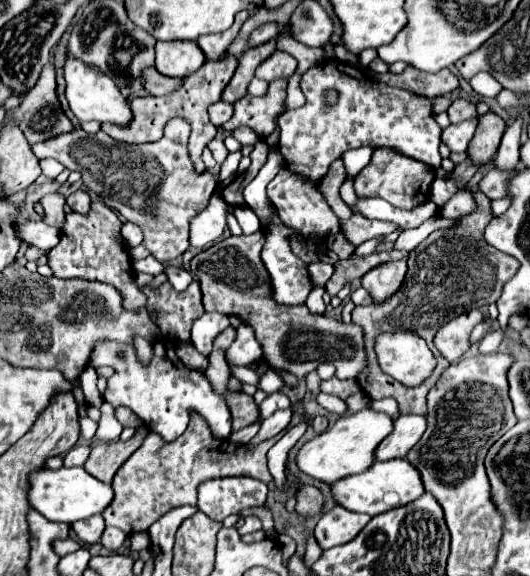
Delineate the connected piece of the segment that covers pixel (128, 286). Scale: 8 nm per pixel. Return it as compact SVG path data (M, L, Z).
M97 200L92 202L88 214L68 214L58 246L48 252L48 266L52 268L52 276L56 278L86 278L112 284L122 292L126 308L138 308L140 304L144 304L144 296L134 284L134 270L128 249L118 241L123 222L116 213Z

